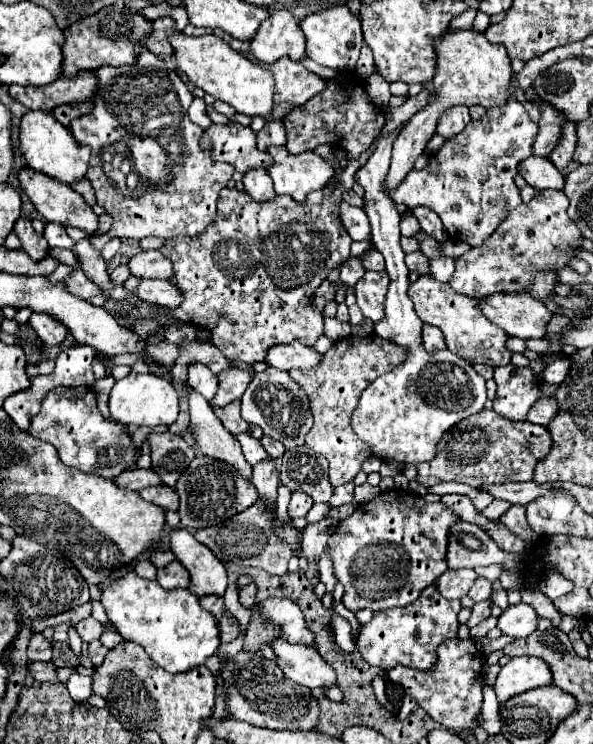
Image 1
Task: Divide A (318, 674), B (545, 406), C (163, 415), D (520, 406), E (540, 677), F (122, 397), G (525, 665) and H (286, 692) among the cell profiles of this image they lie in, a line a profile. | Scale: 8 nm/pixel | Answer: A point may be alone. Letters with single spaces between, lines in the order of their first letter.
A
B
C F
D
E G
H

